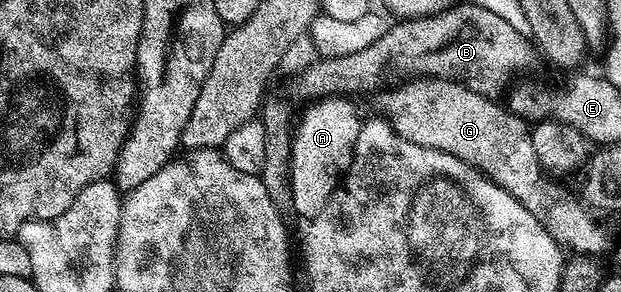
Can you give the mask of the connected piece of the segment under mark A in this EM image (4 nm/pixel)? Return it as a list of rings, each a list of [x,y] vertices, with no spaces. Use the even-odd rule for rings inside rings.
[[[341,94],[314,99],[309,104],[310,108],[302,116],[300,113],[299,119],[296,121],[293,133],[293,156],[289,160],[289,185],[293,191],[292,211],[305,216],[304,218],[311,218],[315,214],[319,214],[319,210],[323,210],[323,206],[327,206],[331,194],[337,191],[353,161],[355,142],[359,138],[363,120],[362,117],[357,117],[357,108],[349,100],[352,99]]]

